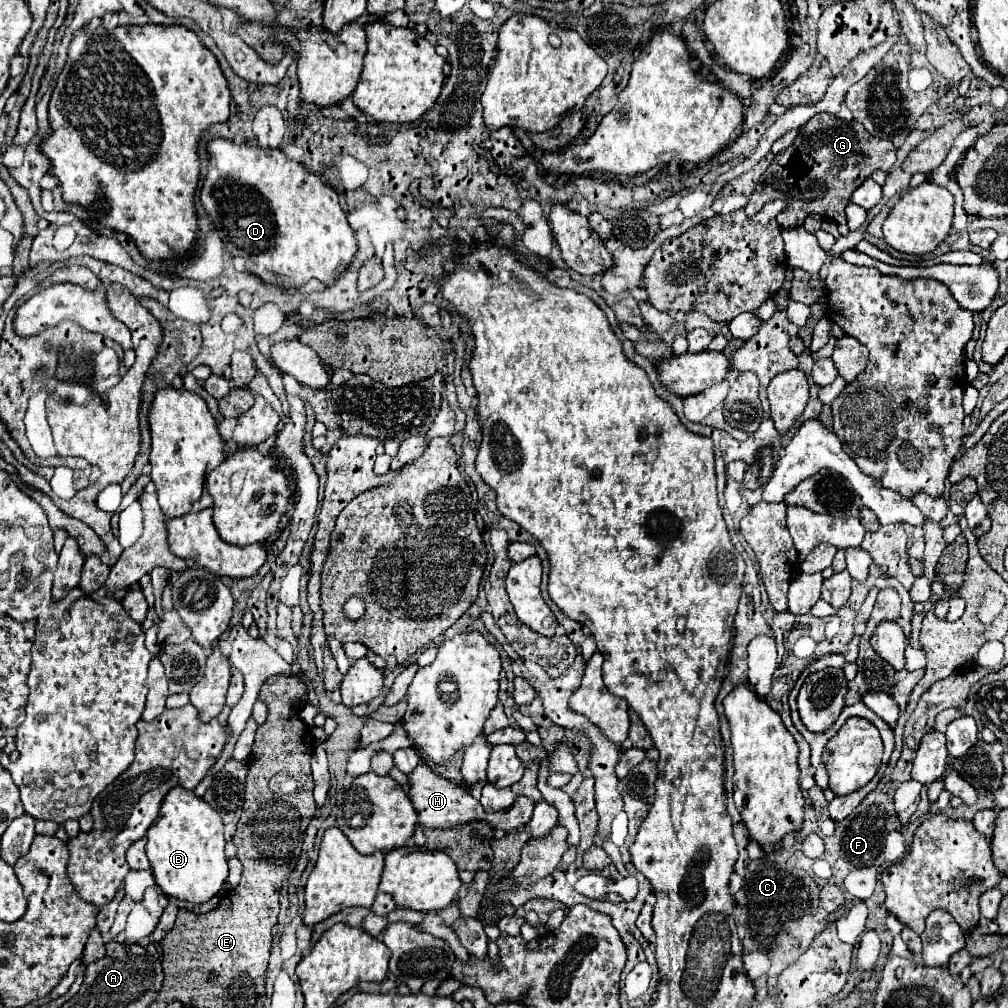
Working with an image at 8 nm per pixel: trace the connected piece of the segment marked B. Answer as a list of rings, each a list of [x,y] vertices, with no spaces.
[[[175,787],[165,795],[157,823],[147,831],[147,857],[157,885],[167,897],[195,905],[207,903],[227,881],[225,837],[219,813],[193,791]]]

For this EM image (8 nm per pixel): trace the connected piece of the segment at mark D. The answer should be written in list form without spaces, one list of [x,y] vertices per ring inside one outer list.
[[[223,137],[211,139],[207,153],[209,167],[201,187],[201,203],[227,251],[233,257],[243,257],[247,271],[273,285],[299,289],[309,279],[331,285],[337,275],[349,267],[357,251],[355,233],[347,223],[347,213],[339,205],[339,195],[333,187],[325,185],[319,175],[307,171],[301,163],[291,161],[281,149],[263,149],[249,143],[235,145],[231,139]]]

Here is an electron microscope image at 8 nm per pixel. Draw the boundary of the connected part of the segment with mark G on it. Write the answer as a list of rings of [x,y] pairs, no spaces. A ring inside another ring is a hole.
[[[819,113],[799,129],[793,145],[779,153],[763,173],[757,189],[745,207],[747,215],[755,215],[767,201],[781,199],[787,207],[777,221],[783,229],[801,227],[805,217],[817,213],[835,223],[845,223],[845,207],[849,195],[875,171],[889,171],[895,163],[895,147],[887,139],[871,137],[861,123],[845,123],[833,115]]]

